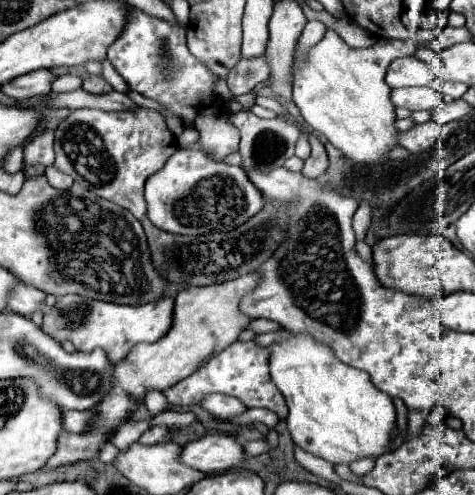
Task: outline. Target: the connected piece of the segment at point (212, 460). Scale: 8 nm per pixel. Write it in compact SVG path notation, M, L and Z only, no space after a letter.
M211 433L183 445L181 461L203 473L223 473L247 459L243 443L231 433Z

